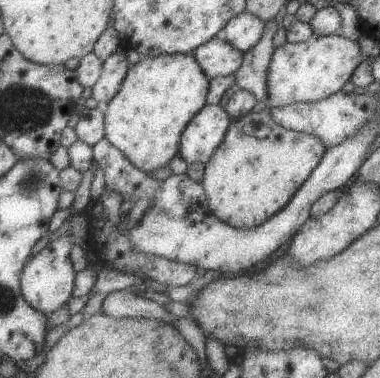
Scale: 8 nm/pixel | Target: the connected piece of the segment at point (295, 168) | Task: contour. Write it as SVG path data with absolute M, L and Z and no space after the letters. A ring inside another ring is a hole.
M257 101L254 108L245 115L231 119L221 145L204 164L201 183L205 190L209 212L232 228L251 229L260 226L273 214L283 209L309 177L309 174L317 167L325 153L325 144L319 138L315 138L313 134L294 132L275 125L269 116L268 108L269 106L265 106L265 103ZM261 126L267 128L269 133L264 138L256 138L255 130L259 130Z

